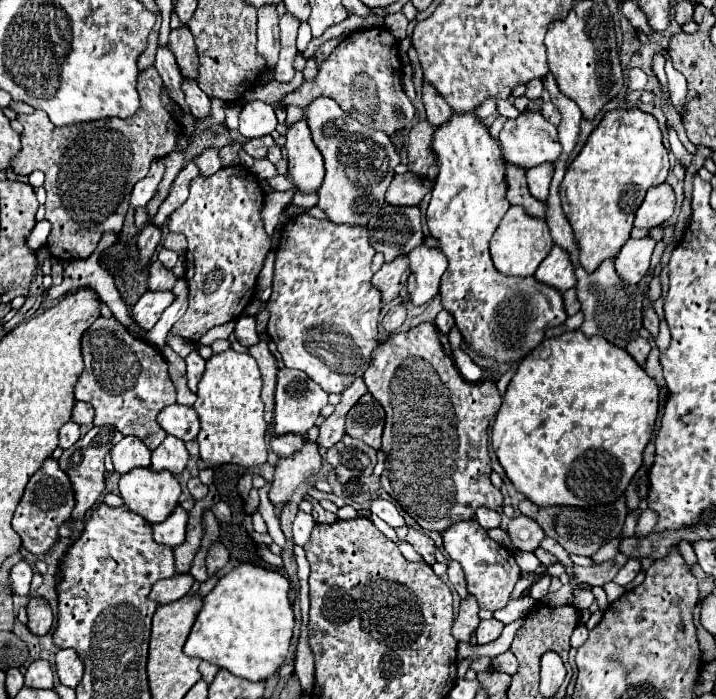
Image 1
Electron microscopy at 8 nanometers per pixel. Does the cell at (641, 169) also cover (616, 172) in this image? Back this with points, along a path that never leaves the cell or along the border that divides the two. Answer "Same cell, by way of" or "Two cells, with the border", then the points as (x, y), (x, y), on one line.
Same cell, by way of (629, 173)

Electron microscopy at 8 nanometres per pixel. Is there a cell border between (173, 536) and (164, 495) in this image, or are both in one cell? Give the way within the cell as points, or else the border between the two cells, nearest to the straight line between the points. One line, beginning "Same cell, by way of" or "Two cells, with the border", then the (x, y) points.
Two cells, with the border (152, 525), (165, 522), (165, 520), (167, 520), (167, 518), (169, 518), (169, 516), (171, 516), (171, 514), (175, 511), (175, 508), (179, 506)

